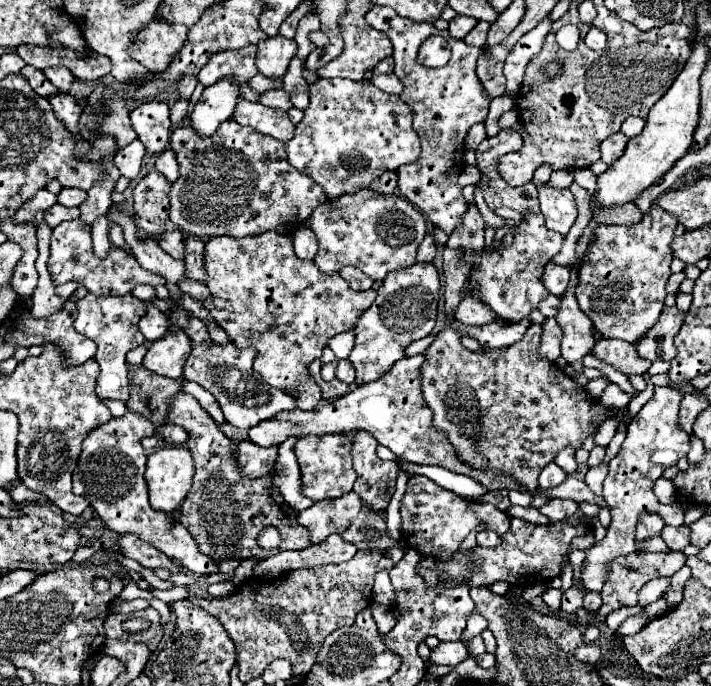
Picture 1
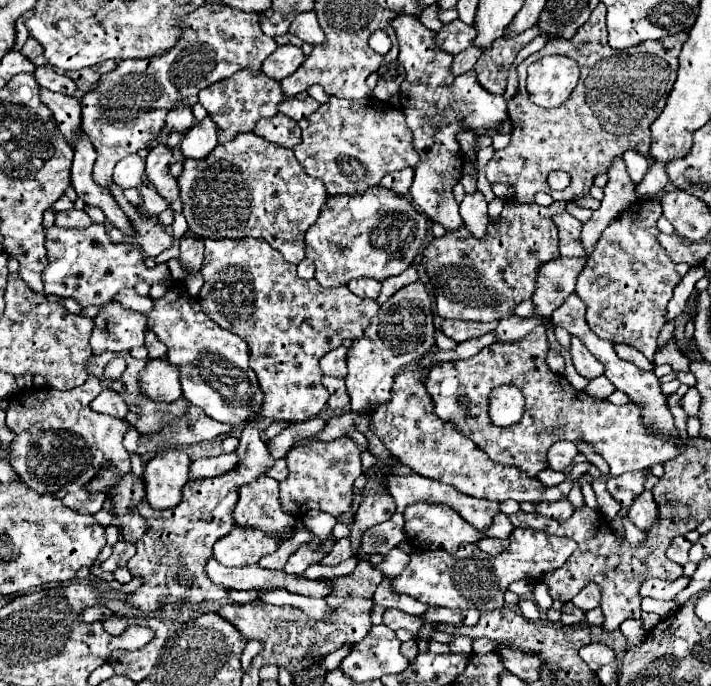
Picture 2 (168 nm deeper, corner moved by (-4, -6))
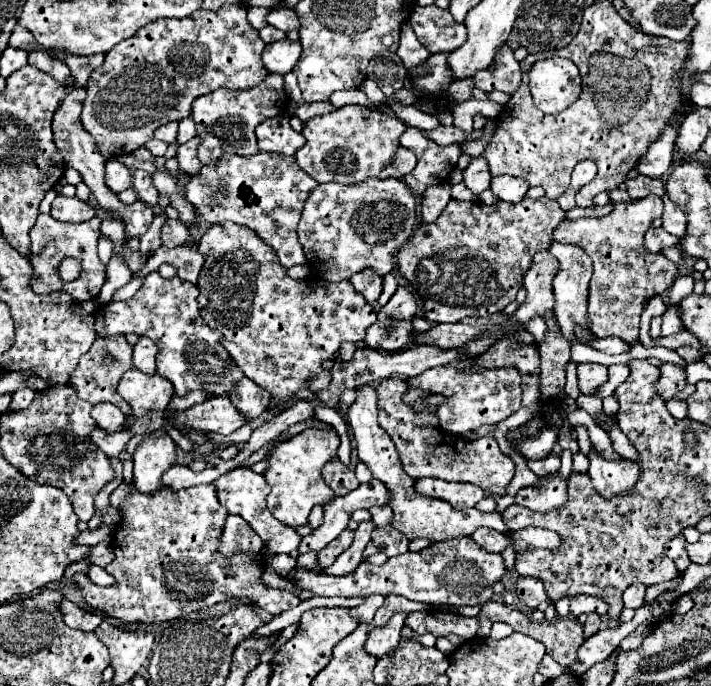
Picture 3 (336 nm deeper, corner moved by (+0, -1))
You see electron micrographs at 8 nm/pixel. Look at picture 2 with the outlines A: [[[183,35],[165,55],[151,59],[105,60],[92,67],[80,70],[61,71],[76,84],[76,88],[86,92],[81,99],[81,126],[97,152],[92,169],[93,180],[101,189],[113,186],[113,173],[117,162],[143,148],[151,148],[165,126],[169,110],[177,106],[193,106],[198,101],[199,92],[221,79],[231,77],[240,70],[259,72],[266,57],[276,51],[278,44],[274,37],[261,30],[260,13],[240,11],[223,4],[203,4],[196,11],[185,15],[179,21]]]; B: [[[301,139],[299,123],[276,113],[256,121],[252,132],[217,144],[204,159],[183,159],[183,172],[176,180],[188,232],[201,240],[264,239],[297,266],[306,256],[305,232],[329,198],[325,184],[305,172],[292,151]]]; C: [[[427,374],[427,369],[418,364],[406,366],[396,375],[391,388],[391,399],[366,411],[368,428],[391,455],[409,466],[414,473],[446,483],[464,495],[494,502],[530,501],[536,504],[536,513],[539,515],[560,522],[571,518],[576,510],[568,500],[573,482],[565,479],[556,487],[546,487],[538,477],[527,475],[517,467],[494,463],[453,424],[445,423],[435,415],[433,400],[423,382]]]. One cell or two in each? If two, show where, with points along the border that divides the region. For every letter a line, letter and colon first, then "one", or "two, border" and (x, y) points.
A: two, border (117, 62), (110, 71), (99, 79), (94, 87), (86, 92)
B: two, border (252, 132), (272, 141), (291, 150)
C: two, border (567, 500), (561, 499), (535, 503)

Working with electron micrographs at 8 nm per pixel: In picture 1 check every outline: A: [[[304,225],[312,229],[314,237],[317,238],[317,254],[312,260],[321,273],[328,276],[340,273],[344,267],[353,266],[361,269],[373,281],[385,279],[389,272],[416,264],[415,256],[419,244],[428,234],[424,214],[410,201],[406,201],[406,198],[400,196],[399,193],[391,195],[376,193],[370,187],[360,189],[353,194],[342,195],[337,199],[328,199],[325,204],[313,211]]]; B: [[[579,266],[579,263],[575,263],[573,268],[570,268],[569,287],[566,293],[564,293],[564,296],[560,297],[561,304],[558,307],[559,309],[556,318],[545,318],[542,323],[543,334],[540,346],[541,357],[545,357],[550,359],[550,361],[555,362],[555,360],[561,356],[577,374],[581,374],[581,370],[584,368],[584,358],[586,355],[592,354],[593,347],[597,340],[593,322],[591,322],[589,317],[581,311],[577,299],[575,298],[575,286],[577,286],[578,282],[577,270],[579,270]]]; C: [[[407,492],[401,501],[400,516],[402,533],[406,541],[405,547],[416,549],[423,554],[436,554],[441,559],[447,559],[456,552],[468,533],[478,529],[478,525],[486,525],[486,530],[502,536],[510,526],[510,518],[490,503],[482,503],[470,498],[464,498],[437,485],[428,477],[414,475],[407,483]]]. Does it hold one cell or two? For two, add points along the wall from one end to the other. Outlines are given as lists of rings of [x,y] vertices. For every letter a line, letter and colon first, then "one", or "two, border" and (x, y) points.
A: one
B: two, border (556, 318), (556, 323), (563, 333), (560, 355)
C: one

